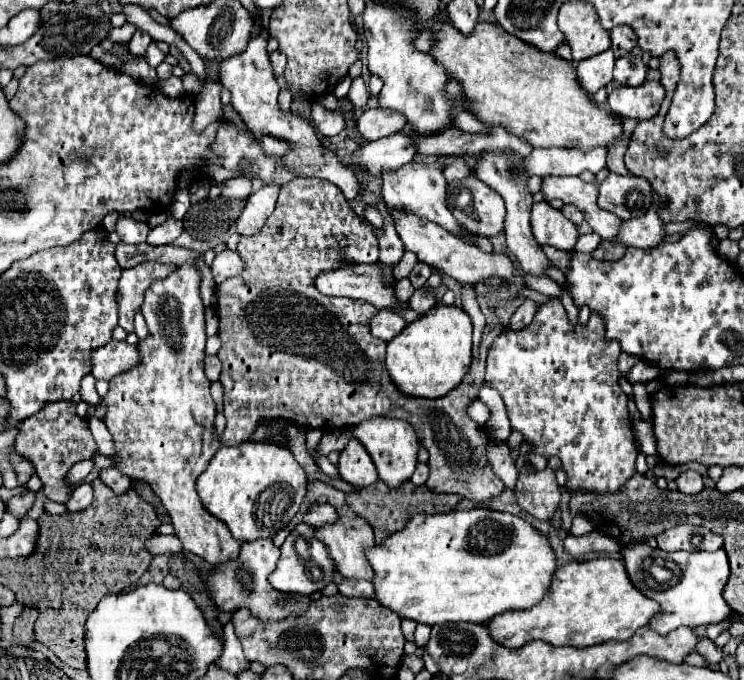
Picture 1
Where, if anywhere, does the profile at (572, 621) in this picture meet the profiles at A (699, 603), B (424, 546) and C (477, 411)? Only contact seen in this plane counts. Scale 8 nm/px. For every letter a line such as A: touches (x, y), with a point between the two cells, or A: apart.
A: touches (641, 591)
B: touches (532, 605)
C: apart

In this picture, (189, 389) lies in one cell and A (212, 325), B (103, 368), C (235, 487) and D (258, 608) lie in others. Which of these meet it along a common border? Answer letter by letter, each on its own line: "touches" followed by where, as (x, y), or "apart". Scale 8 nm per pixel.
A: touches (204, 323)
B: touches (132, 367)
C: touches (203, 504)
D: touches (230, 557)

